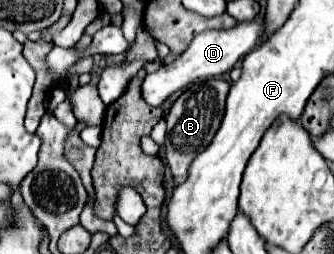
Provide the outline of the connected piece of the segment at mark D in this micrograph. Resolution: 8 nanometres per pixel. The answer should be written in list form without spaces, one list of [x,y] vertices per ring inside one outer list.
[[[255,18],[249,22],[239,22],[231,30],[211,30],[211,32],[199,34],[197,38],[193,38],[191,46],[181,56],[177,56],[171,64],[161,64],[157,72],[151,72],[143,78],[143,84],[141,84],[143,100],[151,106],[161,106],[173,92],[185,88],[187,84],[195,80],[215,78],[229,72],[241,56],[249,54],[259,44],[263,28],[265,28],[265,20]]]

